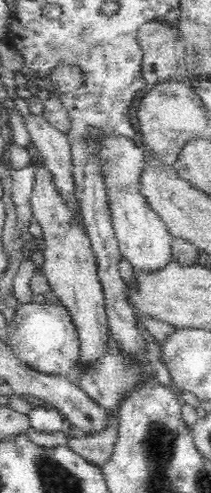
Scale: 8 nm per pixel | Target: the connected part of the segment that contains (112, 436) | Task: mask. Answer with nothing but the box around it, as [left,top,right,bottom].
[66,409,119,466]

